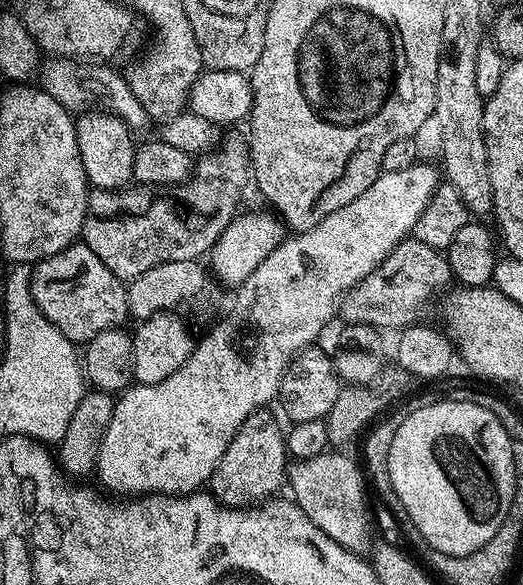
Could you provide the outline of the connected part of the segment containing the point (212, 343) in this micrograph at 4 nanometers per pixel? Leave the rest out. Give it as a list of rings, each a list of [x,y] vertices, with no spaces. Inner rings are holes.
[[[418,163],[411,167],[403,167],[403,171],[382,171],[375,179],[375,183],[371,183],[371,187],[367,187],[367,191],[363,191],[363,195],[359,195],[359,199],[351,199],[351,203],[347,203],[347,207],[339,207],[339,211],[327,215],[327,219],[322,219],[320,223],[315,223],[315,227],[302,233],[293,233],[278,241],[275,251],[271,251],[271,255],[267,255],[267,259],[263,259],[263,263],[259,263],[259,267],[255,267],[255,271],[251,271],[251,275],[247,275],[247,279],[236,286],[237,298],[234,299],[229,314],[202,341],[200,338],[194,344],[193,351],[183,363],[183,367],[171,371],[171,375],[167,375],[167,379],[159,379],[159,383],[147,383],[146,385],[134,383],[114,400],[111,423],[107,423],[103,443],[97,452],[95,477],[101,480],[102,487],[110,489],[113,493],[122,493],[125,496],[122,498],[136,499],[146,495],[164,495],[166,497],[188,495],[208,486],[211,475],[219,467],[219,459],[223,459],[223,451],[227,451],[227,443],[231,443],[231,439],[235,439],[235,431],[239,431],[243,419],[247,419],[247,415],[251,415],[256,409],[266,408],[270,404],[269,400],[272,397],[274,400],[280,394],[281,380],[293,358],[298,353],[310,348],[316,342],[313,340],[328,327],[329,320],[338,316],[341,298],[360,281],[367,279],[367,275],[371,275],[371,271],[375,271],[375,267],[379,267],[379,263],[383,263],[383,259],[387,259],[387,255],[391,255],[391,251],[395,251],[397,244],[406,240],[416,230],[417,220],[421,218],[423,211],[429,206],[429,201],[437,190],[438,184],[438,166],[436,169],[433,165]]]

